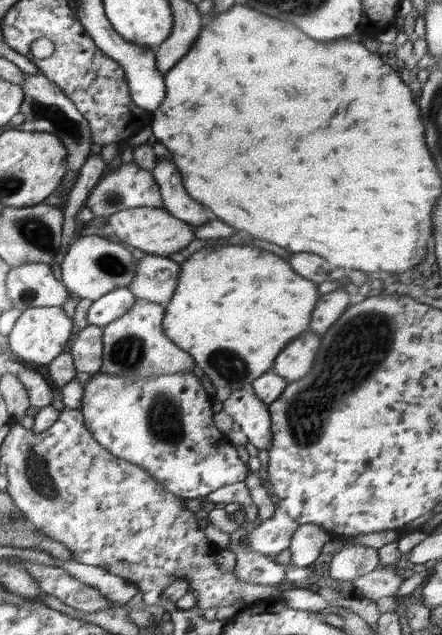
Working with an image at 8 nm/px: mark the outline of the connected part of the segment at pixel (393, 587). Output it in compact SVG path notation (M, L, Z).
M391 566L374 569L374 571L358 577L358 579L352 579L352 583L364 597L376 601L382 597L388 597L388 595L395 595L407 575Z

